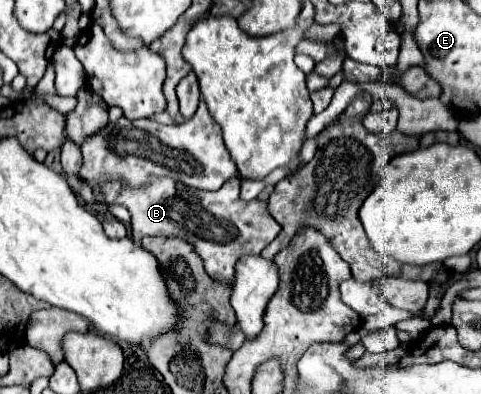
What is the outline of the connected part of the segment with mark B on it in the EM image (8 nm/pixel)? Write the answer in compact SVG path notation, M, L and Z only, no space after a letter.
M149 178L141 188L131 188L121 182L99 182L97 186L105 206L119 204L129 210L135 242L141 242L143 236L183 238L195 246L205 262L207 274L221 284L233 282L233 268L241 256L259 254L281 232L281 226L269 214L265 202L243 202L239 198L237 178L227 180L217 192L189 188L173 178Z

